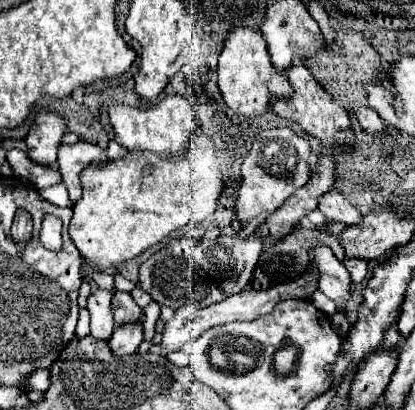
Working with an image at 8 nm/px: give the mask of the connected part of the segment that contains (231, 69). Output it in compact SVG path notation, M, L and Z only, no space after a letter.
M240 25L230 31L224 41L224 47L218 57L218 87L226 105L246 117L262 115L268 109L272 97L288 95L292 91L286 75L272 65L260 29L246 25Z

